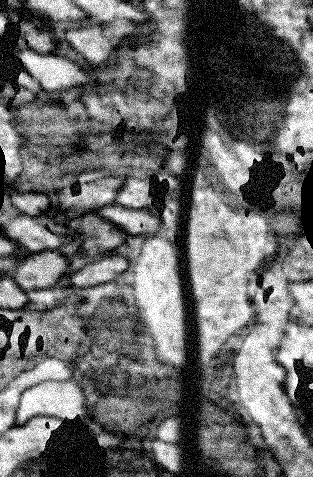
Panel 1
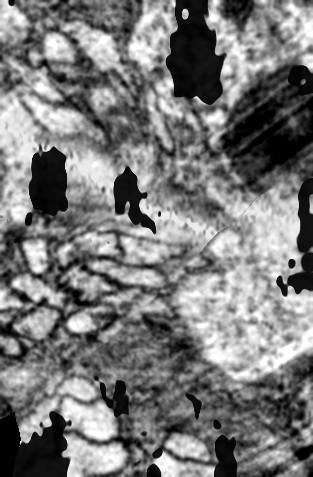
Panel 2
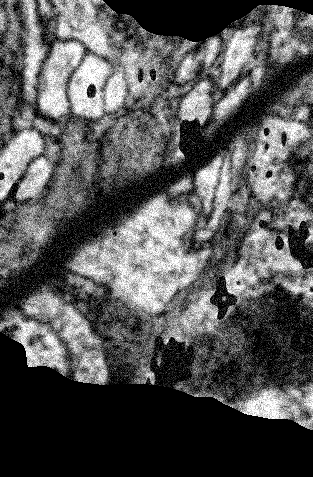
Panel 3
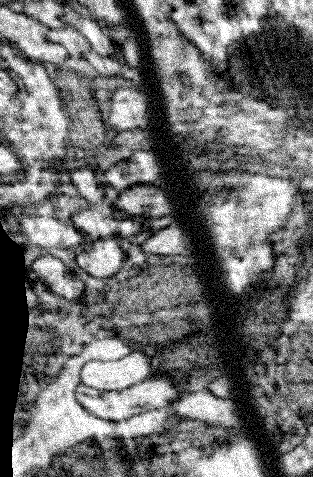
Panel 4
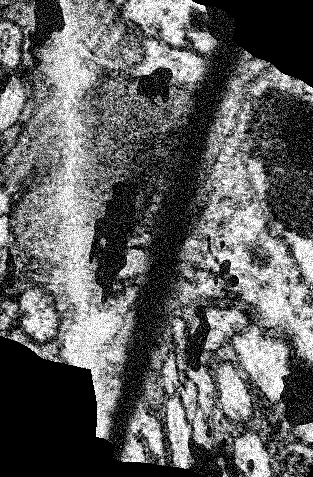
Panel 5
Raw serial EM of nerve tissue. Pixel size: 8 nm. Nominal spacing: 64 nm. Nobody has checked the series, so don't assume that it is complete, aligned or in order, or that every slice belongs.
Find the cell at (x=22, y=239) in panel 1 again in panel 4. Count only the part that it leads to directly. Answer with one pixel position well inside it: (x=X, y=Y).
(x=96, y=226)

